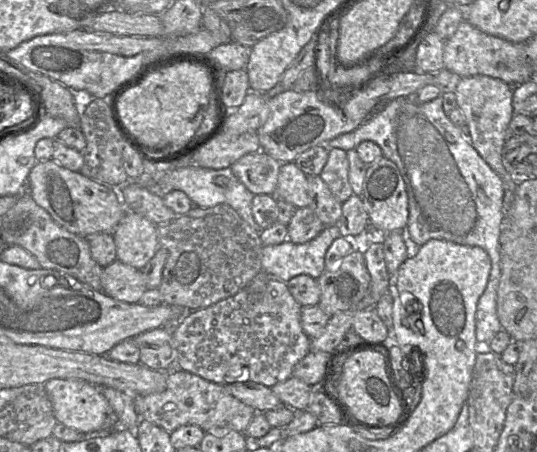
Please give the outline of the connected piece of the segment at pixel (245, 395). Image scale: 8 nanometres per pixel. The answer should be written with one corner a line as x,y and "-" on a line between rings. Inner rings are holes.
254,382
231,383
227,384
226,388
232,396
259,413
285,407
274,392
262,384

